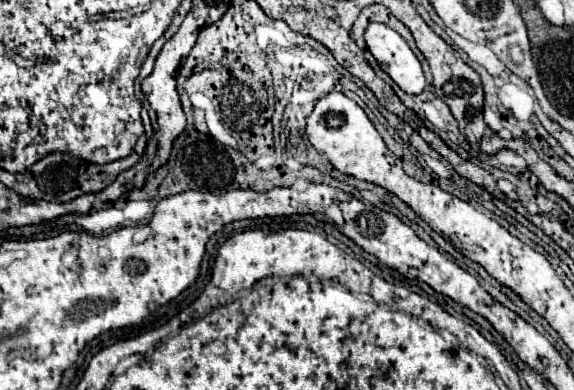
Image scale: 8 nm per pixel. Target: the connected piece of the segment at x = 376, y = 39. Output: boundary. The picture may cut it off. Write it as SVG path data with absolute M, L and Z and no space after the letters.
M370 23L364 39L382 71L388 73L404 93L418 95L424 91L426 77L422 65L402 35L384 23Z

